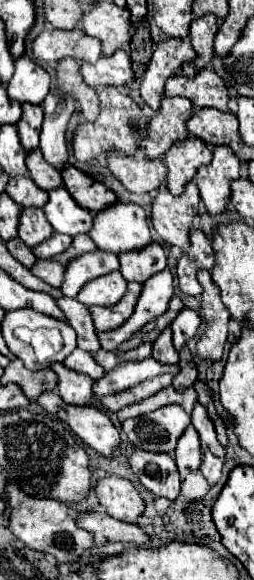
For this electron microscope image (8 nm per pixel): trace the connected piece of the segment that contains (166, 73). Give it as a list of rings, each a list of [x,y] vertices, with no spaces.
[[[165,38],[155,46],[153,58],[145,70],[143,82],[141,82],[141,98],[145,104],[149,104],[153,110],[159,108],[159,100],[163,96],[165,80],[173,74],[181,72],[181,64],[187,60],[193,60],[195,52],[189,40],[181,38]]]

